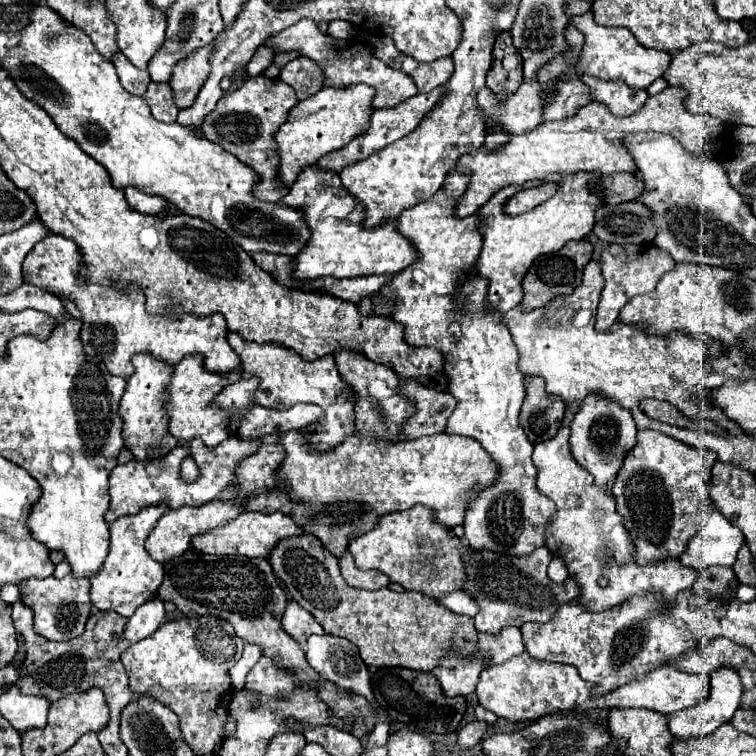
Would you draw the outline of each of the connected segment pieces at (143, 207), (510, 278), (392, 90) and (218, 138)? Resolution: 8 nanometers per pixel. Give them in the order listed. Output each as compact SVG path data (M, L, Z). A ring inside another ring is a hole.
M127 188L125 198L127 198L129 206L135 212L141 212L141 214L159 214L159 212L163 212L167 208L167 202L163 198L149 196L145 192L139 192L137 188Z
M577 172L571 176L551 174L543 180L531 180L525 186L511 184L507 188L501 188L499 192L491 196L489 202L485 202L479 208L477 214L479 214L479 232L483 236L483 248L481 248L477 262L469 268L469 276L491 280L487 288L487 308L489 310L497 310L503 314L515 308L523 298L521 282L527 270L531 268L531 264L543 254L561 250L565 242L581 240L591 232L593 222L595 222L595 208L603 204L601 198L589 190L589 182L595 182L595 180L597 178L593 178L593 174L587 174L587 172ZM545 182L559 184L557 192L549 200L545 200L537 208L525 214L519 214L519 216L507 216L501 212L503 202L511 198L515 192L529 188L529 186L541 186Z
M303 18L299 22L295 22L291 28L281 30L279 34L273 34L265 40L265 44L269 44L273 48L275 54L279 52L299 52L301 56L307 56L309 60L313 60L321 72L323 72L323 86L333 86L333 88L347 88L351 84L369 84L375 88L375 96L371 100L373 108L395 108L399 102L411 98L417 94L417 88L413 84L413 80L399 72L393 70L391 66L387 66L383 60L379 60L377 56L373 56L373 50L367 42L361 40L339 40L333 38L327 32L321 32L317 28L317 24L309 18Z
M255 76L229 90L221 96L215 110L209 112L203 124L197 128L201 136L219 144L223 150L231 152L243 164L247 164L259 176L259 184L253 190L253 196L261 202L275 202L287 188L275 188L275 142L271 140L271 132L283 124L289 108L297 102L291 86L281 80L269 80L265 76Z

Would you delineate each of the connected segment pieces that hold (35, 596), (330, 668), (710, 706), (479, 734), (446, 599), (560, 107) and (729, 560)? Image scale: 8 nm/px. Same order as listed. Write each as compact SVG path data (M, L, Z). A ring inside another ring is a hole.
M67 574L65 578L35 578L25 580L21 586L21 600L33 610L35 614L35 632L47 640L61 642L61 640L73 640L83 634L87 618L91 616L91 584L87 578L75 578Z
M313 634L307 638L307 660L339 688L353 690L355 694L361 694L371 704L375 704L369 686L369 670L365 674L365 664L359 658L359 650L349 640L335 638L331 634Z
M731 670L715 672L715 676L710 676L710 687L709 698L706 701L697 706L668 715L668 728L671 734L678 738L707 736L707 734L715 732L721 724L725 724L733 716L733 712L739 708L739 696L743 692L743 684L741 684L739 676L735 676L735 672L731 672Z
M473 720L469 724L465 724L461 730L459 730L459 738L457 738L457 744L461 748L473 748L477 746L481 740L483 740L483 734L487 732L487 724L485 722L479 722L479 720Z
M459 590L459 592L449 592L449 594L441 594L439 598L435 598L437 600L437 604L441 604L441 606L445 606L449 612L453 612L453 614L467 614L467 616L475 616L475 612L479 610L477 608L477 604L469 598L469 596L465 596L465 592L463 590Z
M567 24L565 32L563 32L569 48L567 52L561 52L559 56L555 54L551 60L547 60L547 64L543 64L537 72L537 82L541 86L541 98L545 102L543 106L543 120L561 120L567 116L575 116L575 112L579 112L585 104L589 104L593 100L589 86L581 80L581 76L577 74L577 64L579 64L579 52L583 48L585 36L583 32L579 32L573 24Z
M711 510L705 528L691 538L687 552L683 552L679 560L683 566L697 572L703 572L711 566L733 566L743 542L745 538L741 530L729 524L719 510Z

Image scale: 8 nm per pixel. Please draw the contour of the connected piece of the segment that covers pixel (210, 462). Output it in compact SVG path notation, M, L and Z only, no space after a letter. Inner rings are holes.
M199 438L187 440L181 446L175 446L163 460L151 460L151 462L137 462L131 460L127 464L117 464L111 470L109 476L109 494L111 494L111 504L105 514L107 522L117 520L119 516L127 514L137 514L139 510L147 506L169 506L169 510L177 510L181 506L203 506L207 502L213 502L223 490L237 486L237 466L241 460L249 458L261 448L261 438L259 440L235 440L227 438L223 440L217 448L209 450ZM191 456L199 468L199 478L193 482L185 482L181 478L181 462Z

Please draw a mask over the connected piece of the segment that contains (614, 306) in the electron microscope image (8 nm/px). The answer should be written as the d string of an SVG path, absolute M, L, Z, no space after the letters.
M611 244L601 252L599 264L601 264L601 272L603 272L603 278L605 278L605 286L603 286L601 302L599 302L599 310L597 310L597 322L595 322L595 328L599 332L607 332L617 322L619 310L633 296L651 292L655 288L657 280L675 266L671 256L667 256L667 252L661 252L653 244L633 244L633 246Z

